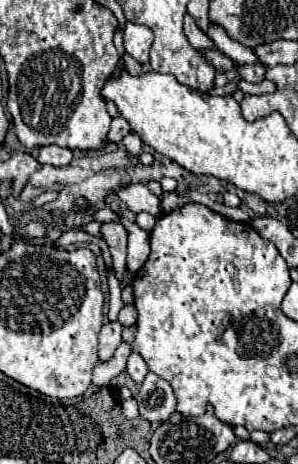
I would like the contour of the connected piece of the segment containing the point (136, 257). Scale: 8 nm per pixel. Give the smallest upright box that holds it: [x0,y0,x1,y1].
[122,217,150,275]

